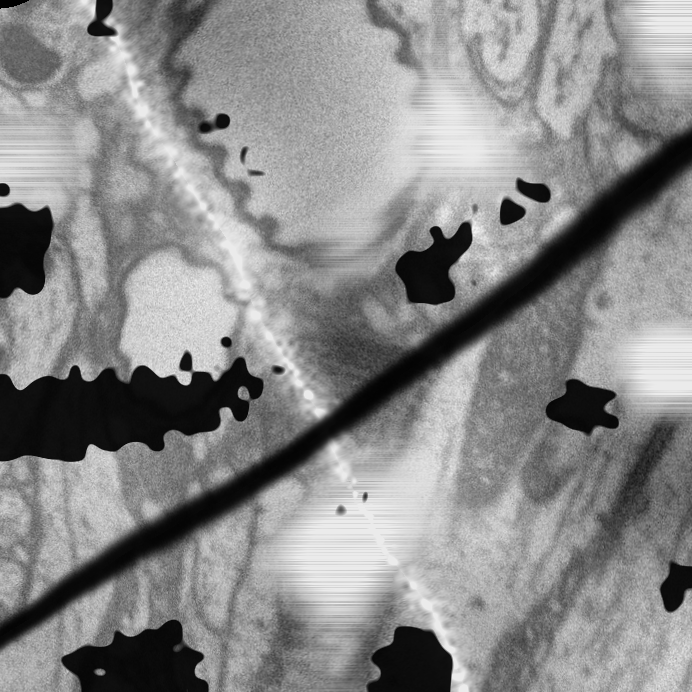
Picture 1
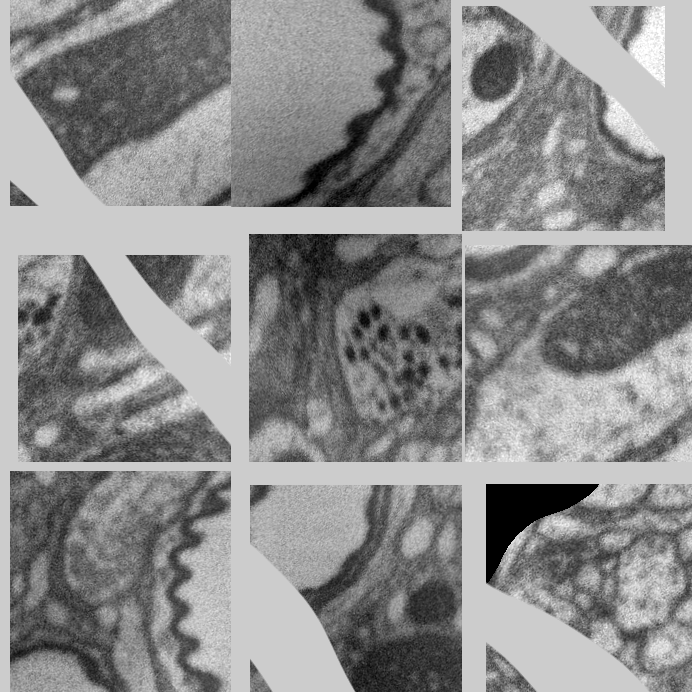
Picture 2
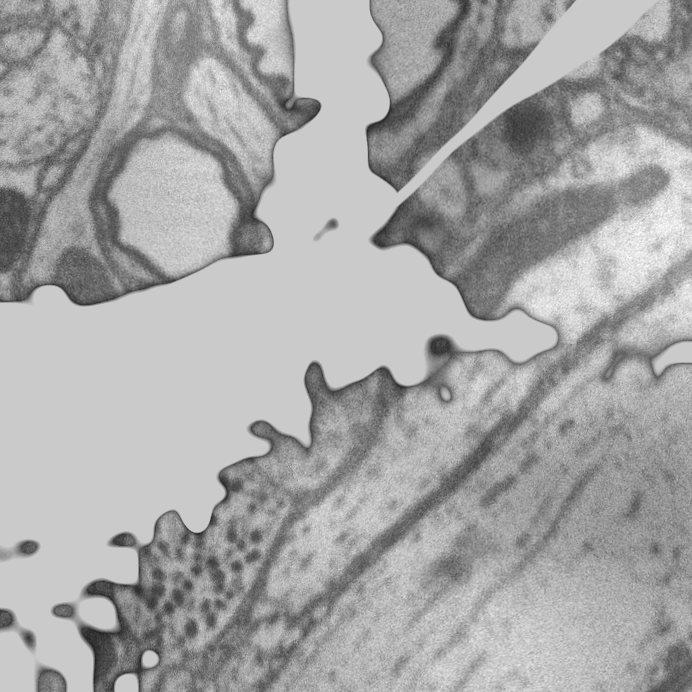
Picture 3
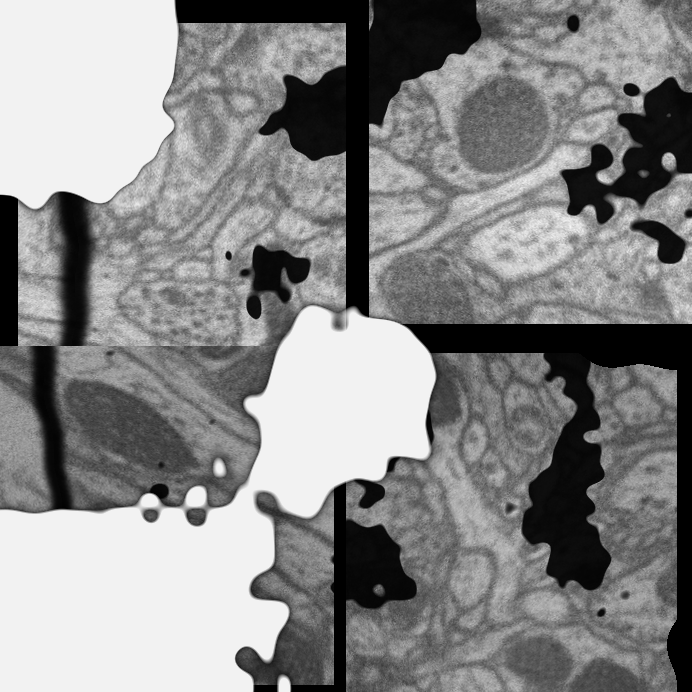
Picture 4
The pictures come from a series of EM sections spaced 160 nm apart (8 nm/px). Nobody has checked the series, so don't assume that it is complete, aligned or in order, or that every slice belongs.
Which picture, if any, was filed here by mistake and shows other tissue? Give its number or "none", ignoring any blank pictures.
4

